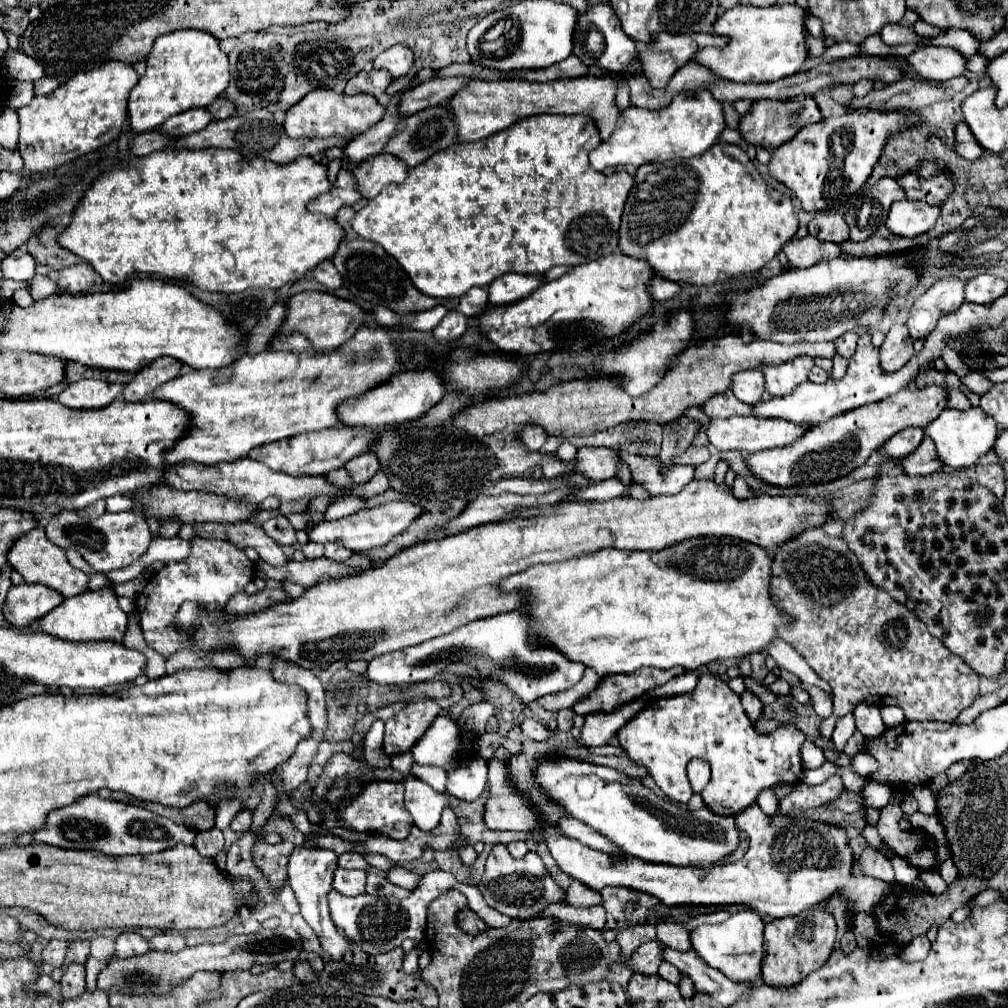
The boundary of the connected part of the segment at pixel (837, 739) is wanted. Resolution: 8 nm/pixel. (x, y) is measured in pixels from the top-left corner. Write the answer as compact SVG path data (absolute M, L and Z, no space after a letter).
M848 714L848 716L844 716L844 718L840 718L840 720L836 722L836 730L834 730L832 742L834 742L834 750L836 750L838 754L842 754L842 750L844 750L844 746L846 746L848 738L852 736L852 732L854 732L854 716L852 716L852 714Z

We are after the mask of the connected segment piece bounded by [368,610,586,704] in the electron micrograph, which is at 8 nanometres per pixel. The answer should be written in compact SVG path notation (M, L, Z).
M520 610L474 620L446 636L422 642L420 646L412 646L372 658L368 662L368 676L378 684L388 684L388 686L412 684L432 678L434 674L446 670L454 662L462 662L472 668L478 668L486 678L506 684L526 704L546 694L572 688L584 676L586 668L582 664L568 660L564 654L552 648L532 646L528 642L528 628L530 628L530 616L526 616Z

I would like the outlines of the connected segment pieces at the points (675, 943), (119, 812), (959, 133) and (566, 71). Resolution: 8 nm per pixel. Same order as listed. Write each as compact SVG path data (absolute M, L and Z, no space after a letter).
M670 922L668 924L658 924L656 926L656 938L670 948L676 948L680 952L688 952L692 950L692 942L690 942L690 932L680 924L680 922Z
M98 794L80 798L76 804L50 812L46 828L36 832L34 838L42 844L58 848L78 848L78 850L98 850L106 856L126 856L126 854L150 854L174 848L176 844L194 844L196 832L188 826L176 824L164 816L158 816L140 806L104 800Z
M960 122L958 126L956 126L956 142L954 142L954 150L962 156L962 158L966 158L966 160L978 160L980 156L982 156L982 148L980 148L980 144L976 144L976 138L972 136L972 132L970 132L970 128L964 124L964 122Z
M568 56L560 64L554 64L552 68L536 70L536 72L510 72L512 78L522 78L530 82L550 82L558 78L576 78L576 76L586 76L588 68L580 62L578 56Z

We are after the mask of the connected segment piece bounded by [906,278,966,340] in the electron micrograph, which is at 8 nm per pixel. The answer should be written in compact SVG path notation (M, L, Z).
M958 278L940 280L912 304L906 322L912 340L926 338L942 316L948 316L960 308L964 302L964 284L966 282Z

